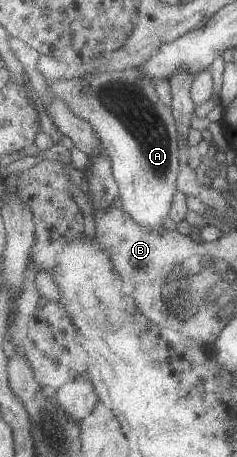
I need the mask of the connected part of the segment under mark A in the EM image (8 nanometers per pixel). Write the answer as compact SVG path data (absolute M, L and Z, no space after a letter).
M138 68L123 71L89 73L71 80L51 82L50 89L57 98L65 100L69 108L83 120L93 125L113 163L115 180L120 185L120 198L125 212L137 220L143 228L161 230L171 214L173 198L177 192L179 172L179 134L172 107L167 107L155 90L155 80L145 76Z

